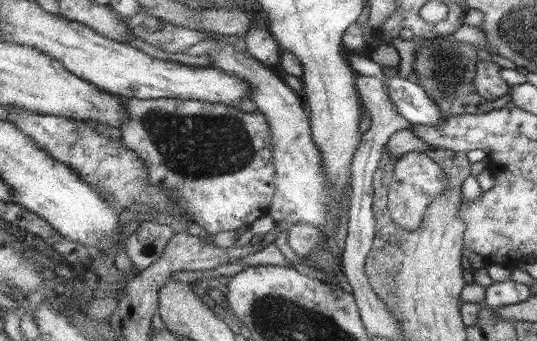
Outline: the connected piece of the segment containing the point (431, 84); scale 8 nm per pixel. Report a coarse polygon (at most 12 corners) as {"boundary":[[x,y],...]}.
{"boundary":[[432,36],[411,73],[441,119],[482,114],[475,46]]}

